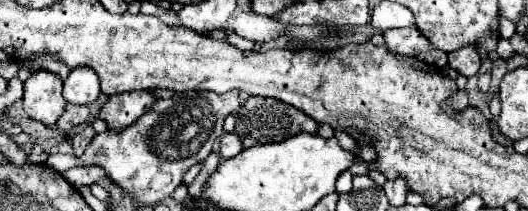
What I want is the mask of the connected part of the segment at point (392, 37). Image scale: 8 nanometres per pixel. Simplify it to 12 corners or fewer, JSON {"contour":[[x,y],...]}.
{"contour":[[391,29],[385,45],[395,53],[417,55],[447,67],[447,53],[435,49],[423,33]]}

